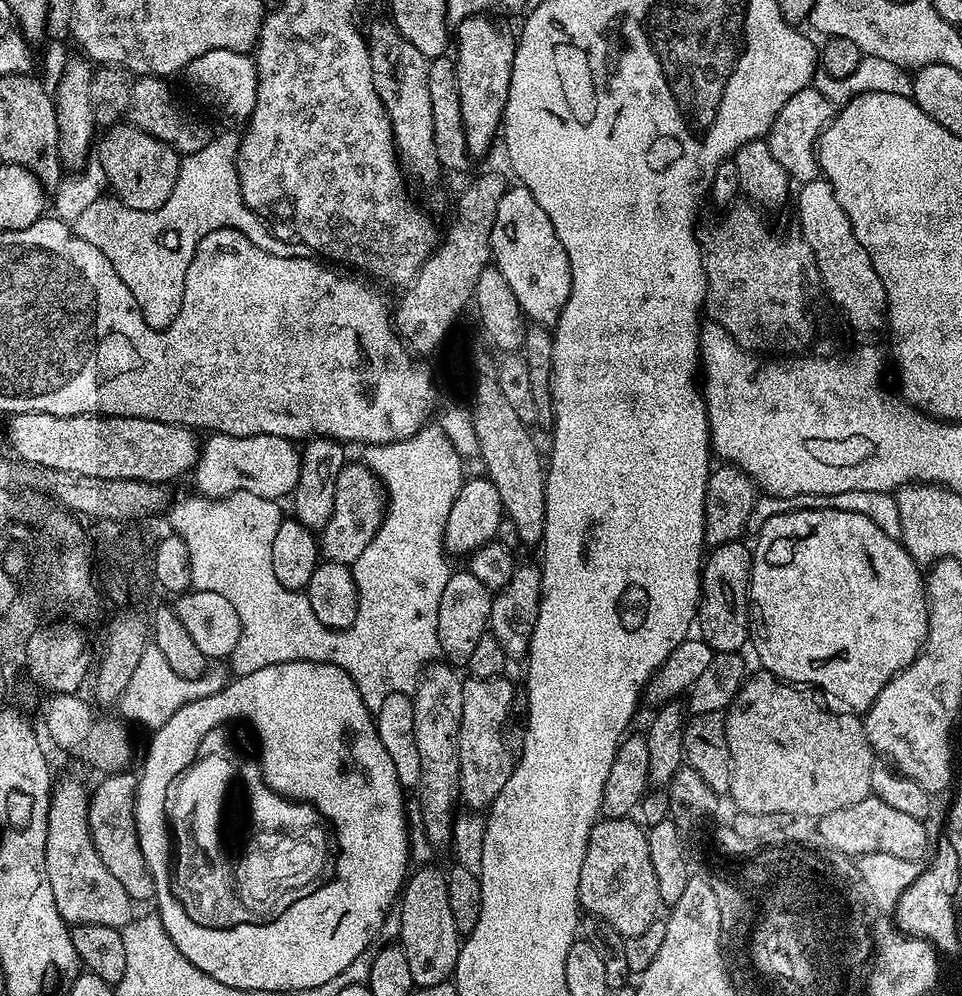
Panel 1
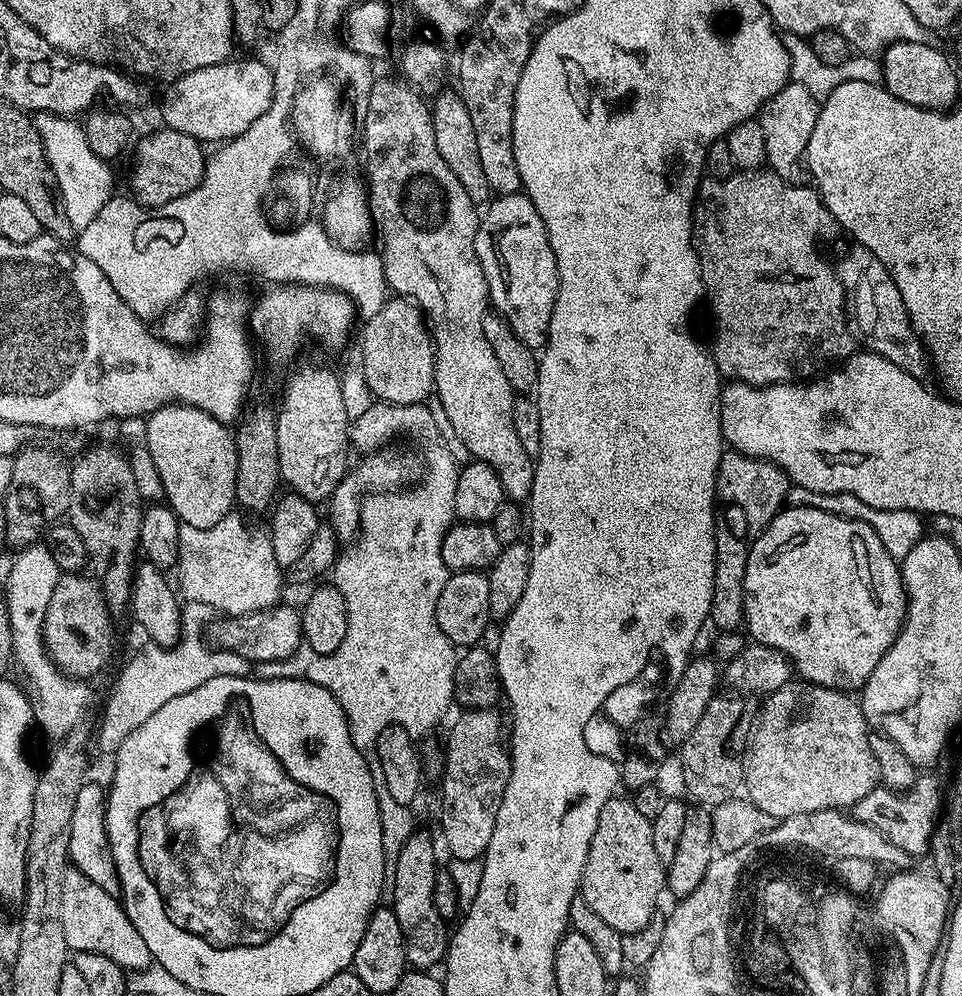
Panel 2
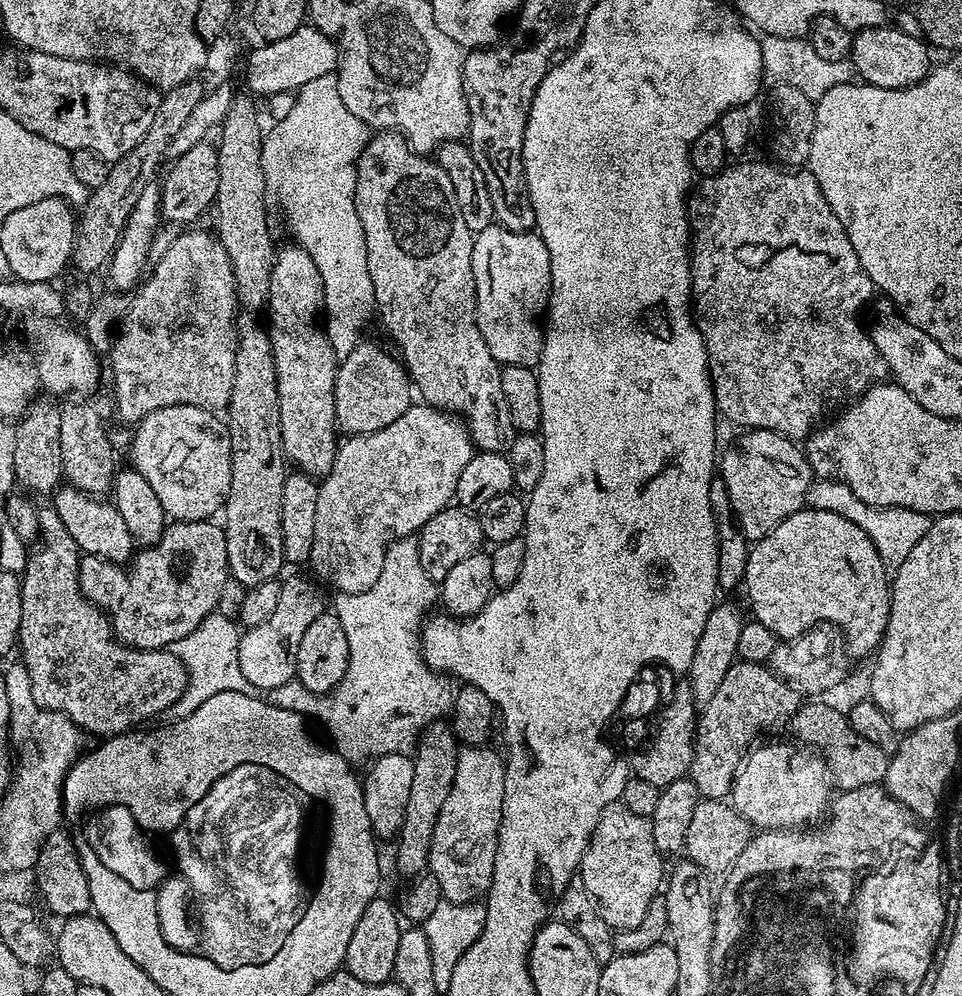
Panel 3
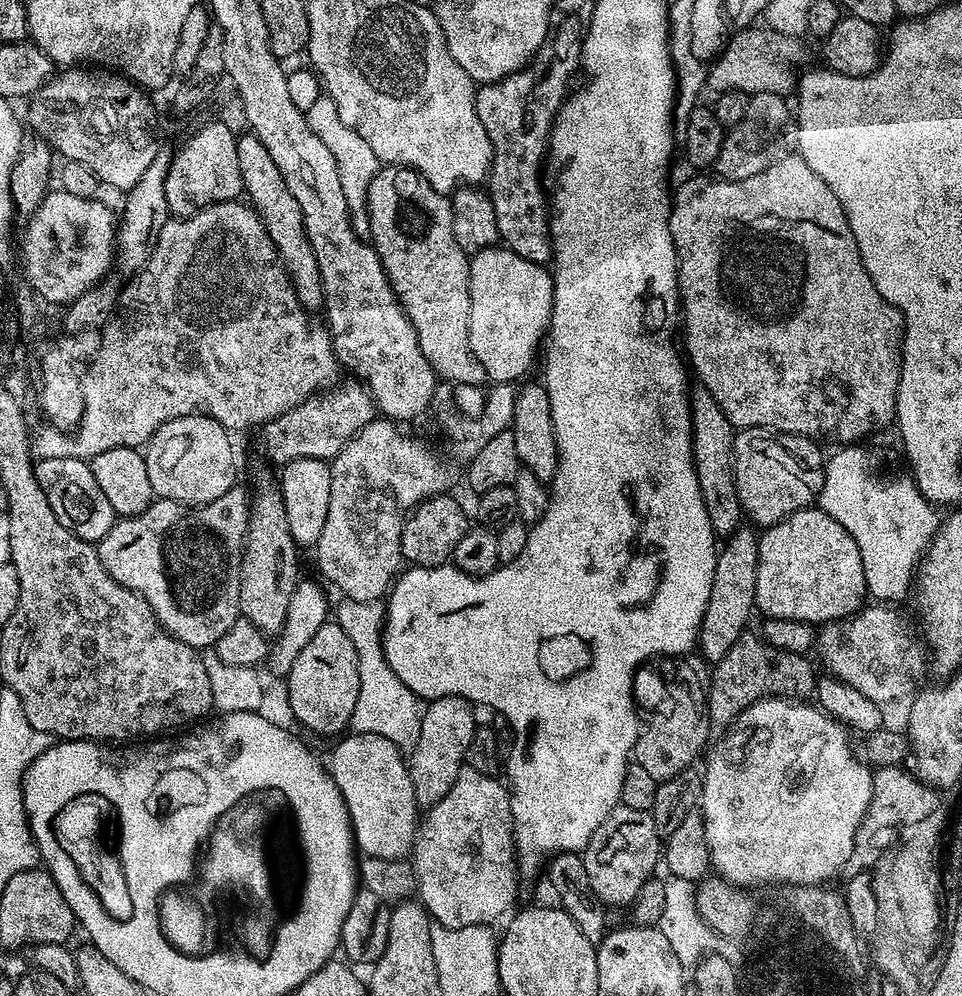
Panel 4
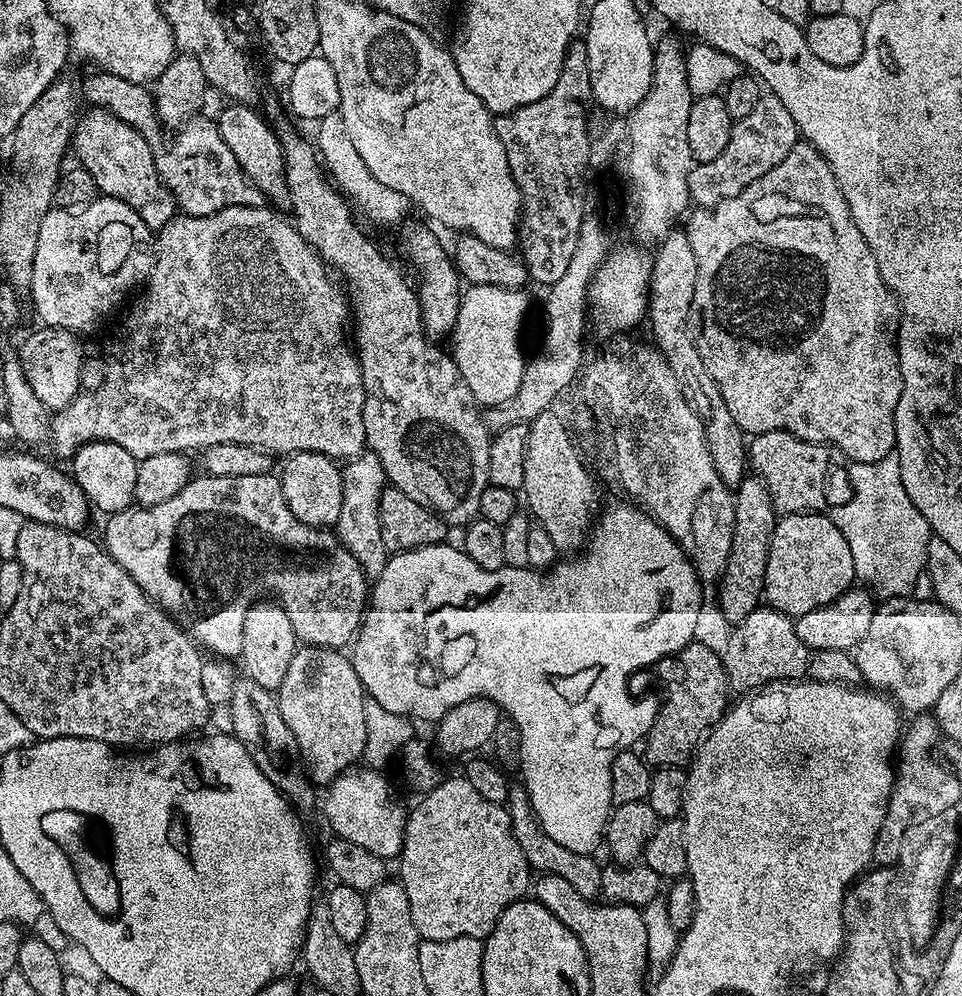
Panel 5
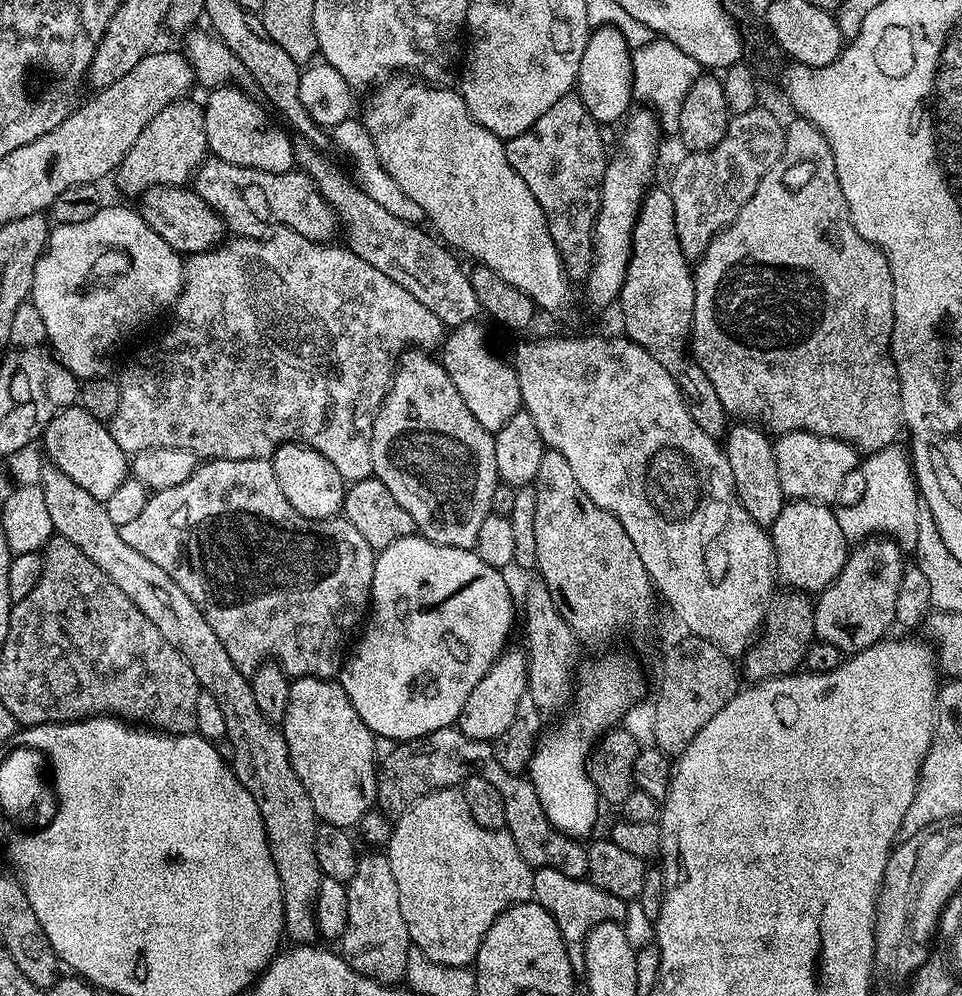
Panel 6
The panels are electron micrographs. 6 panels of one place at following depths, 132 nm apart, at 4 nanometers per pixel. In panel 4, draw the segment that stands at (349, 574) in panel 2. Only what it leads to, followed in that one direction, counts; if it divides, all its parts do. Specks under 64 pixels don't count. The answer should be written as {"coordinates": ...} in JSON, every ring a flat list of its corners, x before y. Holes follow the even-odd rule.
{"coordinates":[[344,598,341,604,334,608,335,623,350,634,350,642,354,642,354,650,358,650,358,702,354,702,354,714,350,725,352,732,365,732,366,734,382,734,382,738,390,738,394,746,401,750,411,750,418,742,418,730,422,730,425,701,421,700,414,690,406,686,390,670,384,657,382,643,382,621,384,608,379,603,363,604]]}

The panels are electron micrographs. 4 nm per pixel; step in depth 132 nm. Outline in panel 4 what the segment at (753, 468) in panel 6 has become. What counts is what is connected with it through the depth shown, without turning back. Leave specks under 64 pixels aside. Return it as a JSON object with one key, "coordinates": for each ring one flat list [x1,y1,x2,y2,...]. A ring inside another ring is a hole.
{"coordinates":[[741,526,723,541,716,553,714,582,710,586,710,602,700,623,698,652,705,660,715,662,726,658,730,646,745,635,748,619,756,608,756,579,758,578,758,546,760,541,751,527]]}

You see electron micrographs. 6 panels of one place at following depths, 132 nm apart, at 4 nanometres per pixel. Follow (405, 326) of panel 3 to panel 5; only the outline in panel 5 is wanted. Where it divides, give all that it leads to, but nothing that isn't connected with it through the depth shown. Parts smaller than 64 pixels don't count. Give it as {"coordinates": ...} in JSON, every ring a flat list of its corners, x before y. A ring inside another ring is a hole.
{"coordinates":[[408,224,404,228,404,252,408,255,410,263,416,267,420,275,421,284,418,284,418,295,420,297,420,312,424,316,424,331,429,337,447,337,456,325,458,310,460,309,460,297,462,295,462,281,453,257,440,245,440,240,427,228,429,225]]}

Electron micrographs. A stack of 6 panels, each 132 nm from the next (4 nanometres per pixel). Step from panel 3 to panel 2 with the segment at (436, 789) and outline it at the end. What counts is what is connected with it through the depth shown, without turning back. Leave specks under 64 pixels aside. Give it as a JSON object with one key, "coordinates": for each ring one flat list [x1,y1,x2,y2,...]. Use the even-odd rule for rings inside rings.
{"coordinates":[[417,830,398,857,395,867,395,893,390,907,398,918,398,926,402,926,404,939,404,958,413,969,432,970,443,961,448,954,450,928,439,916,434,904,434,888,438,864,436,864,436,844,432,836,423,830]]}

